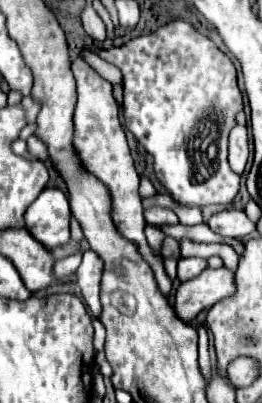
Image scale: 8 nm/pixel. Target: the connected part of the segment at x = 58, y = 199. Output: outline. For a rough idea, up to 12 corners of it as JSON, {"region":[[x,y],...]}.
{"region":[[44,188],[24,224],[44,248],[70,240],[70,206]]}

